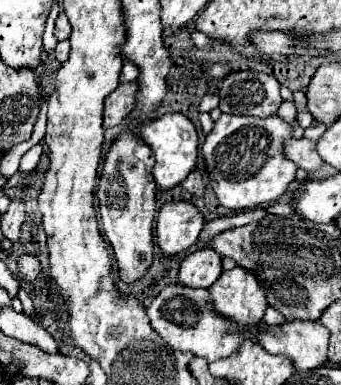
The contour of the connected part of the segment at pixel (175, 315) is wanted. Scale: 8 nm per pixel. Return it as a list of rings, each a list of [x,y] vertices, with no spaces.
[[[168,285],[162,289],[154,301],[146,307],[146,315],[150,319],[152,329],[172,347],[178,351],[190,351],[196,357],[204,357],[208,361],[216,361],[222,357],[228,357],[234,353],[244,339],[256,341],[258,331],[264,329],[264,321],[256,325],[254,331],[238,331],[238,333],[228,333],[228,321],[222,319],[212,307],[210,293],[206,289],[192,289],[184,285]]]

